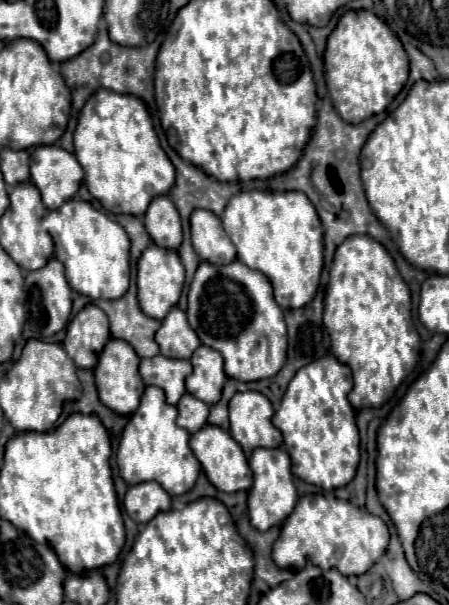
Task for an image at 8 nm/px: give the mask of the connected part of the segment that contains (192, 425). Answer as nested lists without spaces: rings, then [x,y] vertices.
[[[186,393],[178,403],[178,425],[188,429],[190,433],[196,433],[206,425],[208,411],[210,407],[204,401]]]

